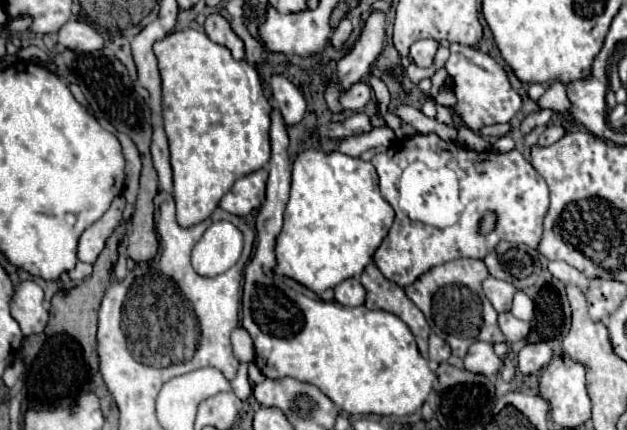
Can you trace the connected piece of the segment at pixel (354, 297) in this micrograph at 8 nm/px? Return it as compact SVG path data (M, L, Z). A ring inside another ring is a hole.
M353 277L353 279L347 279L347 281L339 283L335 287L335 301L341 303L341 305L351 305L351 307L363 305L363 301L365 301L365 289L359 283L359 279Z

